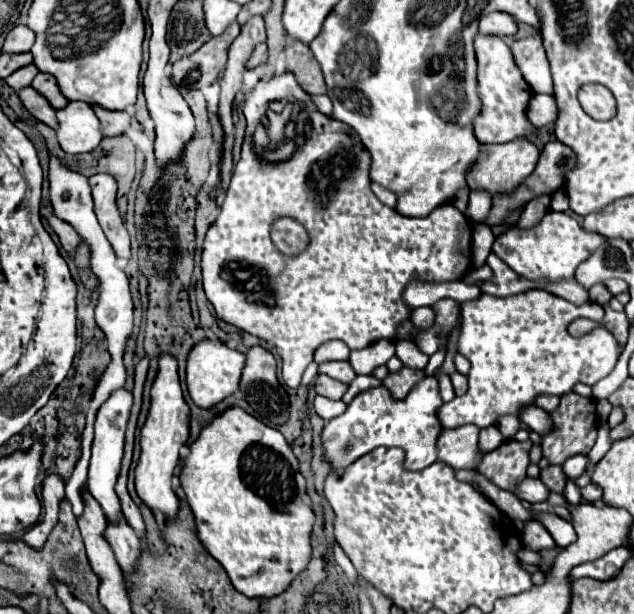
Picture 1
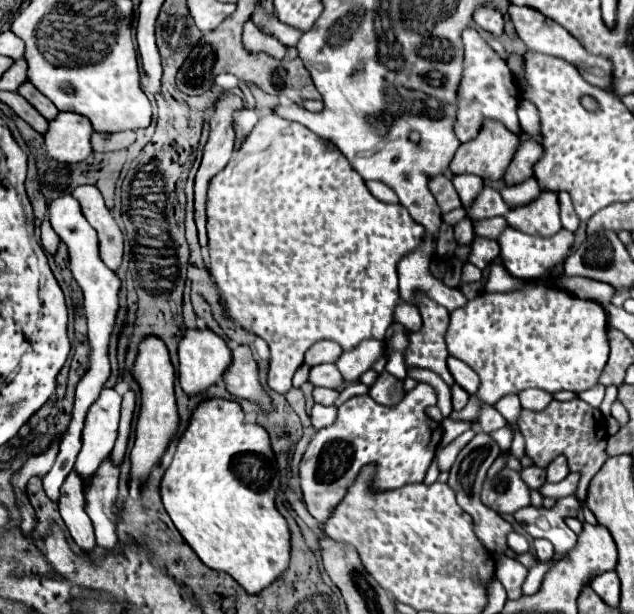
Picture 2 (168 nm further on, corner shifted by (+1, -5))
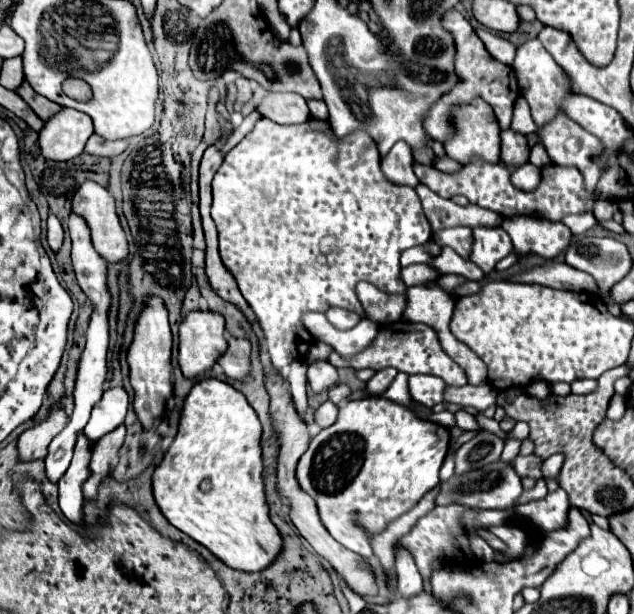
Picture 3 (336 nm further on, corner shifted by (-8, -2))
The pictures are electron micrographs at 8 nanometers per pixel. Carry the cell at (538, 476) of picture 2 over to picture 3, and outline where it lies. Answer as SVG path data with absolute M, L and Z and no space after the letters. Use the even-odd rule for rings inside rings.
M518 455L514 461L512 461L512 467L514 471L518 471L520 477L532 477L532 479L540 479L542 477L542 459L538 459L536 455Z

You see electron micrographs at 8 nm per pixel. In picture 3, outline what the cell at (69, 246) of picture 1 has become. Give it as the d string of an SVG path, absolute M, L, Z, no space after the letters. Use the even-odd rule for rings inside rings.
M50 213L50 215L48 215L48 235L46 235L46 239L48 239L48 245L50 245L52 251L58 251L58 249L60 249L62 237L64 237L64 231L62 231L60 221L58 221L56 215Z

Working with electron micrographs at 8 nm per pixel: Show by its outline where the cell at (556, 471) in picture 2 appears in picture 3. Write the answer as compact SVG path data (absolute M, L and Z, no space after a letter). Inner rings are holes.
M552 455L552 457L544 459L544 463L542 463L542 475L544 477L558 477L558 473L562 469L562 463L564 463L562 455Z

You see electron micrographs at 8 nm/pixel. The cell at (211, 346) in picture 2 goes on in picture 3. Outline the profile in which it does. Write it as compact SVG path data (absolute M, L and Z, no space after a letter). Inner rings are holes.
M210 309L190 311L180 323L178 363L184 377L198 377L208 371L222 351L226 351L224 317Z

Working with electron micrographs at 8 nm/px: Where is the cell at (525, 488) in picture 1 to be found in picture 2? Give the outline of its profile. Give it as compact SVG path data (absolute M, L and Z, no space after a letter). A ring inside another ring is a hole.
M503 468L493 480L485 480L481 500L499 514L515 514L531 504L529 486L521 482L519 472Z

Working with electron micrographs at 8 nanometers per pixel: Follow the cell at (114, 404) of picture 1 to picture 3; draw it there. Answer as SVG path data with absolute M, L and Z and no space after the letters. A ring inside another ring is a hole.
M108 387L102 399L94 405L92 417L84 427L86 437L96 443L102 435L114 431L118 425L124 423L128 411L128 393L124 387Z

